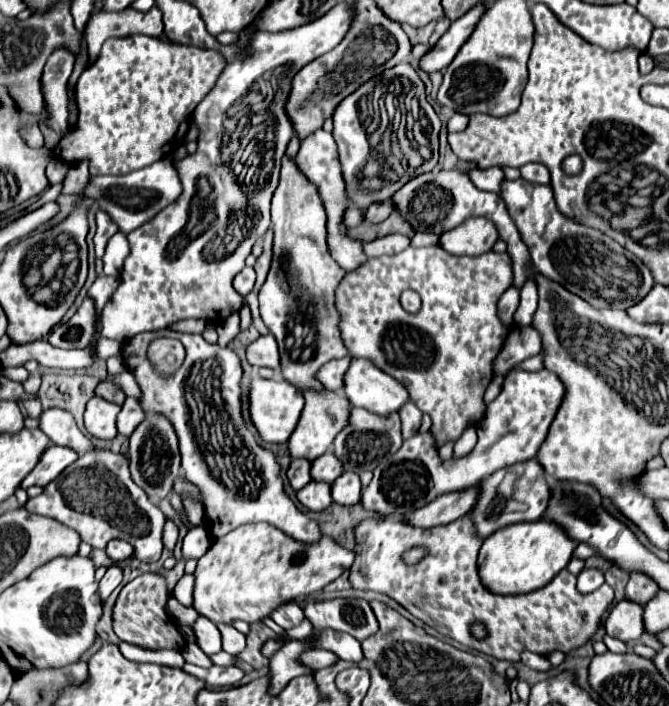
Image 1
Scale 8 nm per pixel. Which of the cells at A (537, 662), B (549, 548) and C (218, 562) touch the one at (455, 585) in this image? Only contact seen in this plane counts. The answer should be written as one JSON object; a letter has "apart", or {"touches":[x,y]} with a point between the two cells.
{"A":{"touches":[533,652]},"B":{"touches":[508,595]},"C":{"touches":[353,559]}}

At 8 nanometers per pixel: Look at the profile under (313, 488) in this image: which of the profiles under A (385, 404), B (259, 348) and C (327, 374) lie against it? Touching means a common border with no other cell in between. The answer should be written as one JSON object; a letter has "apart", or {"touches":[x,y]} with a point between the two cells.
{"A":"apart","B":"apart","C":"apart"}

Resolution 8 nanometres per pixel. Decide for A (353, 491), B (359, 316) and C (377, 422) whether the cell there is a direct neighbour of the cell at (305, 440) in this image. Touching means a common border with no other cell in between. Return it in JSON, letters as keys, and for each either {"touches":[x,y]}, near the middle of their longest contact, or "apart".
{"A":"apart","B":"apart","C":{"touches":[342,430]}}

